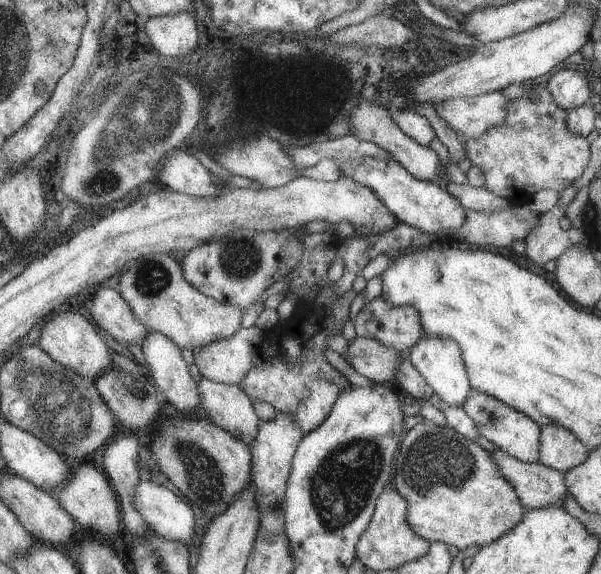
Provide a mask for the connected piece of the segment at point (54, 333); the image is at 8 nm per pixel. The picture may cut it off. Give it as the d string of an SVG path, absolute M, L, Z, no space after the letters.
M58 310L54 316L51 316L40 330L38 346L47 352L52 360L79 373L81 377L93 380L98 375L102 375L111 364L110 352L102 342L100 334L94 330L94 326L86 322L80 314L72 314L72 312Z

